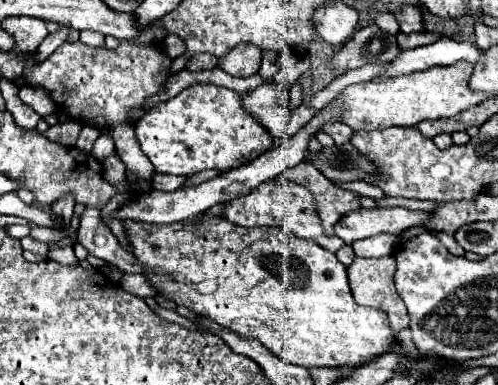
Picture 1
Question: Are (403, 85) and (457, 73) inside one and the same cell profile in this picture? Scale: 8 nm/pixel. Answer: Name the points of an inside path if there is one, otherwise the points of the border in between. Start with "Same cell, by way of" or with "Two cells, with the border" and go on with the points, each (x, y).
Same cell, by way of (427, 88)

